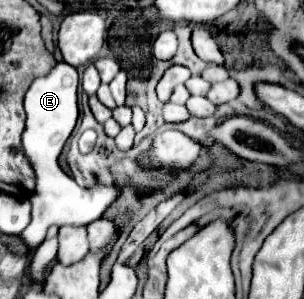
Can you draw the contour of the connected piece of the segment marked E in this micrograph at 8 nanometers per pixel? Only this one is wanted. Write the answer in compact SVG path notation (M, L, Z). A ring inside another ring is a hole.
M59 62L47 76L35 78L31 88L25 94L27 120L25 120L25 130L21 136L21 146L31 168L35 168L35 192L29 196L31 224L19 237L29 252L39 248L39 242L47 238L47 230L51 226L57 226L57 228L87 226L103 218L105 210L121 196L121 188L117 188L115 184L109 184L109 186L93 184L89 188L83 188L71 176L67 176L57 164L57 158L71 130L75 128L77 116L79 116L77 86L79 86L77 70L65 62Z

